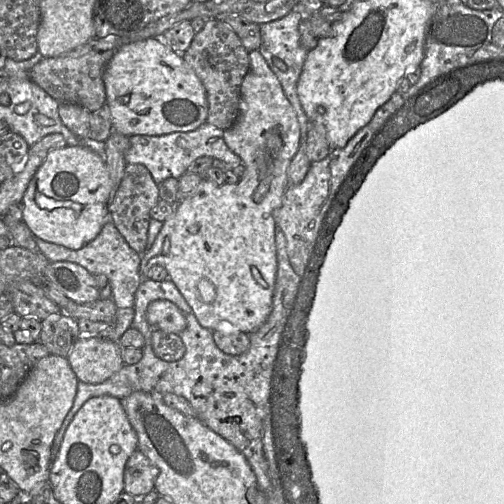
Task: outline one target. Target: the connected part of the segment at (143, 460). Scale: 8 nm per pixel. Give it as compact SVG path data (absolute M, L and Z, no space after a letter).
M138 449L126 462L124 469L124 492L139 499L154 490L157 468Z

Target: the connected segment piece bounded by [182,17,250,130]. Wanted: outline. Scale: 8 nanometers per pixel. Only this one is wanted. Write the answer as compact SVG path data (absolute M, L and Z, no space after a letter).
M216 17L207 19L203 29L195 34L182 57L194 70L206 90L206 122L222 130L232 127L239 115L241 84L250 67L249 52L244 48L239 36Z

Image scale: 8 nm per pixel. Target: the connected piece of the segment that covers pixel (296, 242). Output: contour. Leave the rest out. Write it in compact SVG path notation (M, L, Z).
M395 92L375 112L370 122L361 128L344 147L332 149L323 160L311 163L303 181L297 185L287 187L280 205L274 210L274 221L286 237L288 258L292 268L299 274L299 282L316 239L321 220L336 189L376 130L403 103L402 95Z

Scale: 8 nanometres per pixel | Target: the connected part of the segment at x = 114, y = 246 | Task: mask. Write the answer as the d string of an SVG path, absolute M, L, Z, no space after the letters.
M106 222L98 236L79 250L46 242L35 236L36 244L50 262L72 262L79 264L92 275L103 274L107 277L112 290L112 300L118 309L134 307L135 293L143 280L140 274L141 255L135 252L117 230L115 224Z

